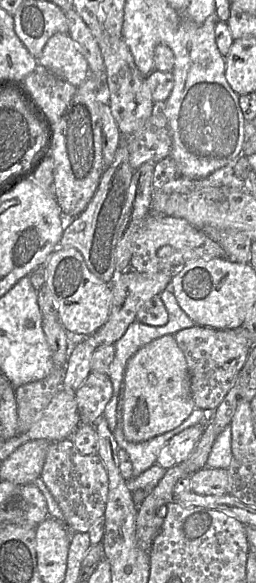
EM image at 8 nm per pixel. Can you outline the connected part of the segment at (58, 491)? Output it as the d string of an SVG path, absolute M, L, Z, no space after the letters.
M70 438L51 442L40 474L51 495L57 502L64 523L71 532L88 532L93 524L103 518L108 497L108 476L102 460L97 454L82 455Z

